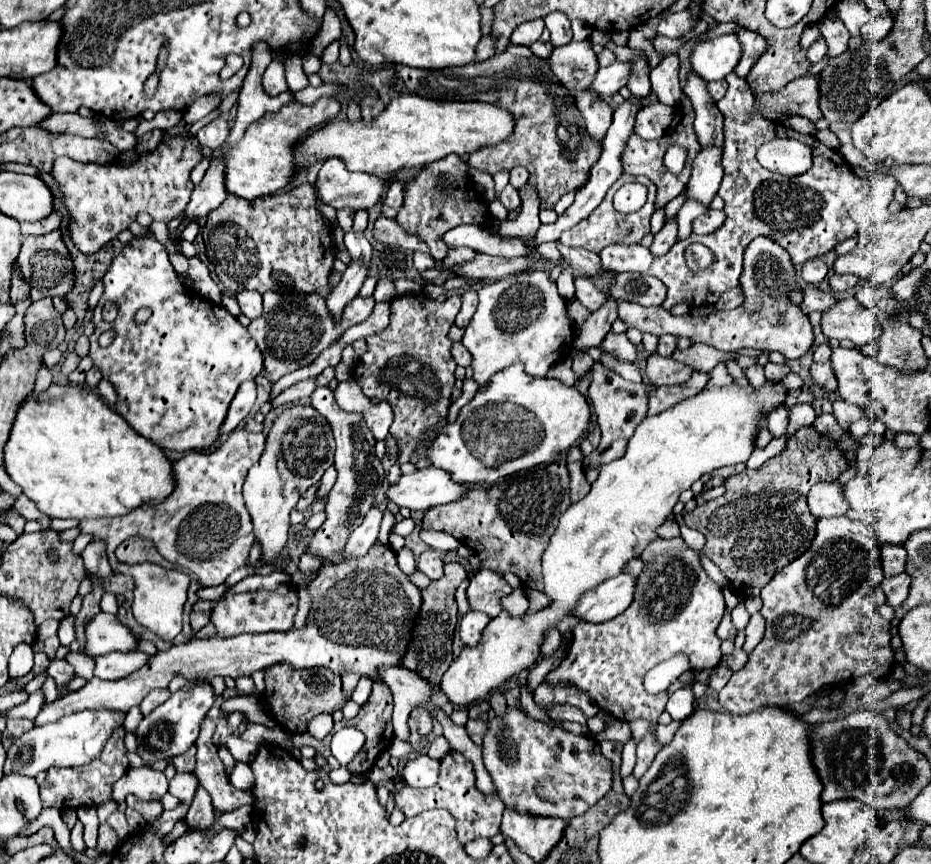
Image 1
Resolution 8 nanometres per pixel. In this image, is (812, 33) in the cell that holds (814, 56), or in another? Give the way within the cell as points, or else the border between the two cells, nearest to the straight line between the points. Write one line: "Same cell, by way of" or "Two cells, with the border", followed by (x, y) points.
Two cells, with the border (805, 52), (821, 37)

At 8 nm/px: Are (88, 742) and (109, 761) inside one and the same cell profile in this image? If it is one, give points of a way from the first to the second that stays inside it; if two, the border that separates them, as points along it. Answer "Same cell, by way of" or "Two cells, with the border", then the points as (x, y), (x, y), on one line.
Two cells, with the border (47, 771), (53, 767), (78, 767), (90, 764), (92, 760), (102, 755), (103, 749), (111, 738), (113, 731), (122, 725)

